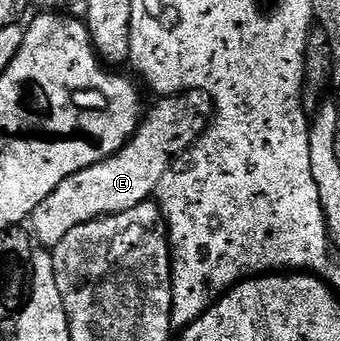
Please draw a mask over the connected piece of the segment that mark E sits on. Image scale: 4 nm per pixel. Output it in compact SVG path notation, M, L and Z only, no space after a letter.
M187 89L172 97L160 97L157 102L149 113L147 110L143 114L136 134L118 152L102 163L94 163L94 167L86 167L62 179L62 183L38 203L30 218L30 233L37 246L51 251L74 231L74 227L130 211L149 200L172 162L196 144L214 116L212 96L201 89Z

